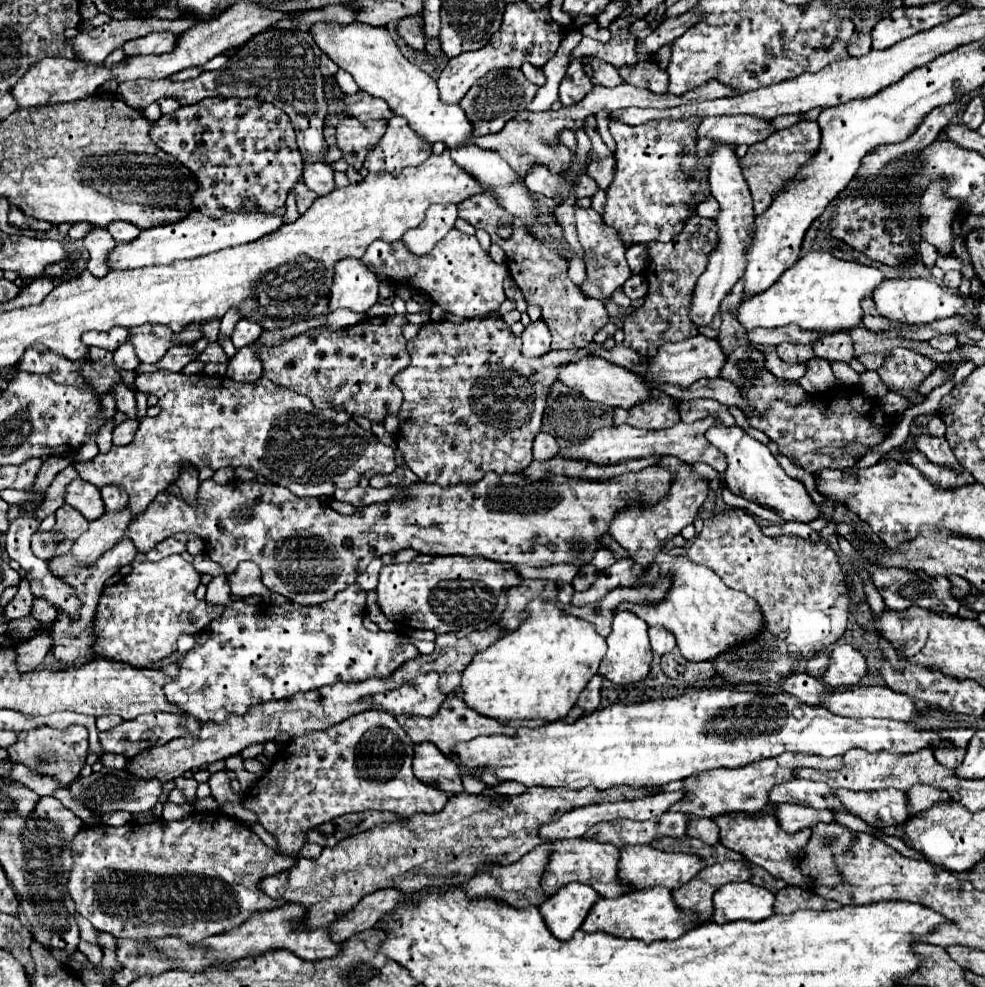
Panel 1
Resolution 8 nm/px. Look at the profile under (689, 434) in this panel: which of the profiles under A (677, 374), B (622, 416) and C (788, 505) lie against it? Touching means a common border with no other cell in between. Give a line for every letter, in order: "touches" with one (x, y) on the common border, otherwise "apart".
A: apart
B: touches (645, 428)
C: touches (716, 447)

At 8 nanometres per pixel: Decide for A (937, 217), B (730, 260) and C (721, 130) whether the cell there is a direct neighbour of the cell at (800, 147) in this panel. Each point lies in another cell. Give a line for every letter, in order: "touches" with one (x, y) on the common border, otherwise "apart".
A: apart
B: touches (748, 186)
C: touches (763, 139)

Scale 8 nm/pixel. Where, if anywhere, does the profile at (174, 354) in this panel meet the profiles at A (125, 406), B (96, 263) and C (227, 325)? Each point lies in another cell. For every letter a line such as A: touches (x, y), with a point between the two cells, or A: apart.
A: apart
B: apart
C: apart

